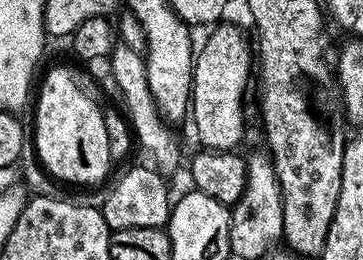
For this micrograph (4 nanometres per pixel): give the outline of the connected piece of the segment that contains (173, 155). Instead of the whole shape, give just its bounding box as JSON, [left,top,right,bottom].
[110,44,179,175]

